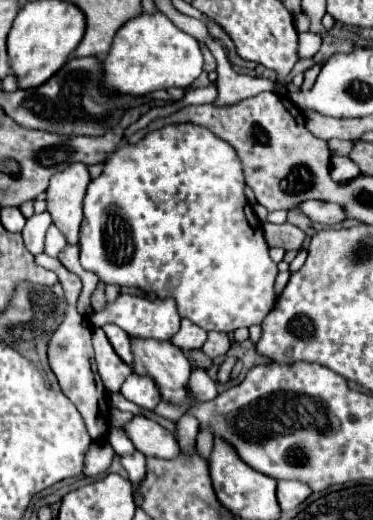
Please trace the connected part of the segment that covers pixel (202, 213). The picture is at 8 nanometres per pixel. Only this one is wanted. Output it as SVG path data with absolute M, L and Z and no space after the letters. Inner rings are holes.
M171 124L171 126L149 132L137 144L123 144L107 158L101 176L91 180L91 184L87 186L87 192L83 198L83 222L79 228L81 266L89 272L95 272L99 280L105 284L139 288L147 294L153 292L161 300L173 298L177 304L179 316L189 318L197 326L203 326L207 332L209 330L235 332L237 328L249 328L253 324L261 324L263 318L275 306L273 284L277 278L277 264L269 256L269 246L265 242L261 222L245 198L245 186L247 184L243 176L243 164L239 156L235 156L235 148L231 148L231 144L227 144L225 140L219 140L209 128L203 128L197 124Z

